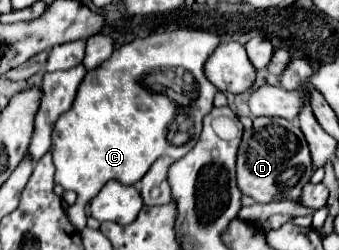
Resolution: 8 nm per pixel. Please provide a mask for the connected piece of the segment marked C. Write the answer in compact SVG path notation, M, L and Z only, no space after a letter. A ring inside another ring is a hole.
M174 29L164 33L152 33L144 39L134 39L118 47L118 51L114 49L108 61L86 73L72 107L58 117L52 129L50 147L56 165L56 183L64 189L72 189L78 193L76 203L67 211L68 219L76 231L80 232L86 226L85 206L90 199L96 197L104 183L116 179L124 185L134 185L146 175L146 171L158 157L168 155L178 161L182 155L186 155L186 151L190 151L190 147L194 147L202 131L202 119L206 113L212 111L212 99L218 91L206 79L204 63L220 43L222 37L218 33L202 29ZM184 73L190 73L194 77L198 89L180 89Z

